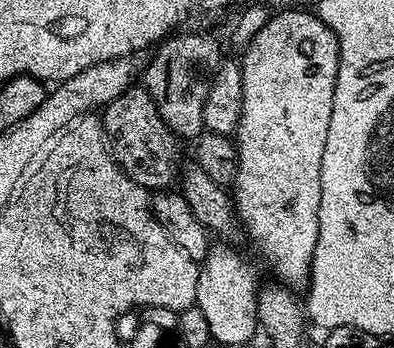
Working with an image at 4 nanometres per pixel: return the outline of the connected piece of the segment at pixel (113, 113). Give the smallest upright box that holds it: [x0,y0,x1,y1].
[100,86,179,190]

